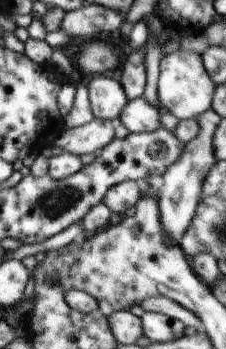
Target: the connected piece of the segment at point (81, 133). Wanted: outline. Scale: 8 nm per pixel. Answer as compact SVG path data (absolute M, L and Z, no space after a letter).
M94 118L86 125L66 128L54 144L77 156L95 153L114 141L116 124L111 120Z

